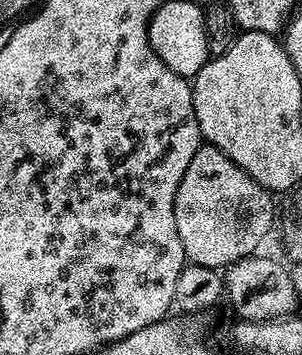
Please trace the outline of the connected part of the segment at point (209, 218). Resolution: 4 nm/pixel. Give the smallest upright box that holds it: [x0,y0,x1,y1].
[174,144,274,270]

